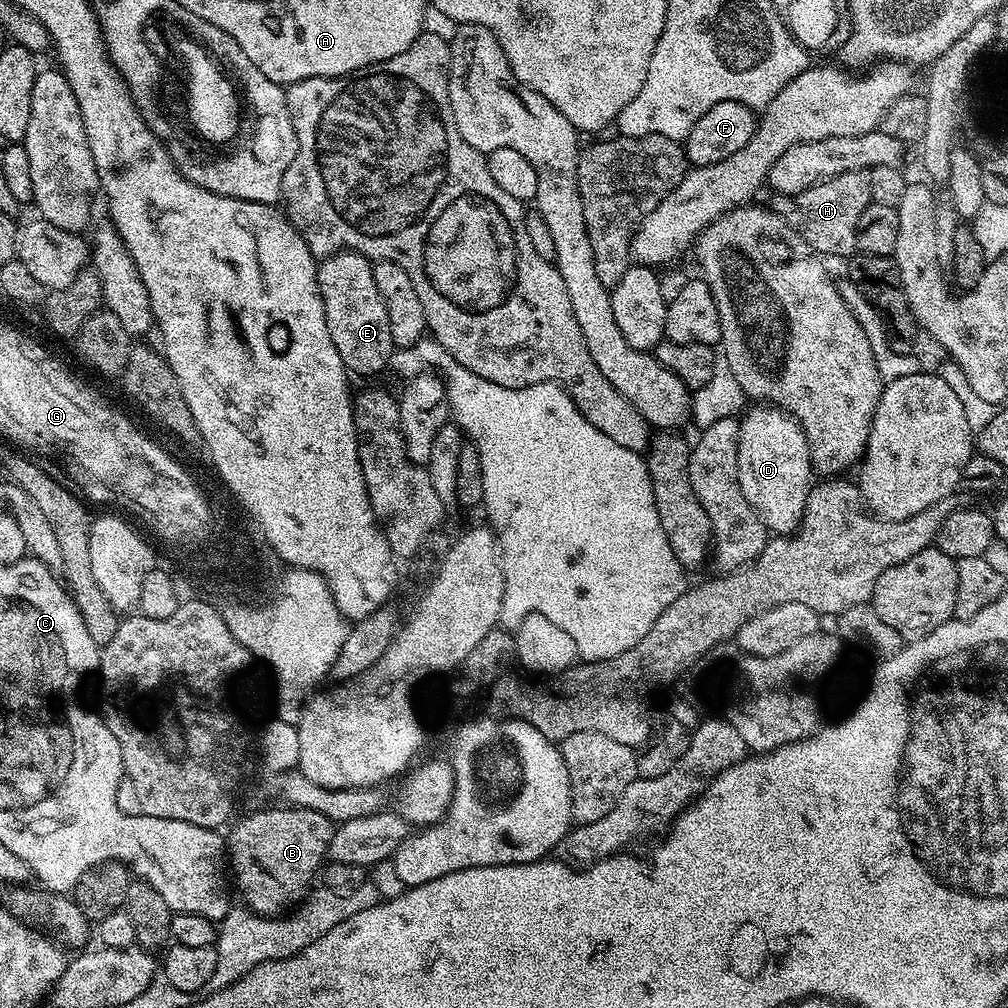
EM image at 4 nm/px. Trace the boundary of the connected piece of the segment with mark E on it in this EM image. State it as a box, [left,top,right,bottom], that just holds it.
[316,252,394,376]

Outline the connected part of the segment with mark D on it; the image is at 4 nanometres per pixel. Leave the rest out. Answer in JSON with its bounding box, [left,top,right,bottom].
[738,408,814,533]

